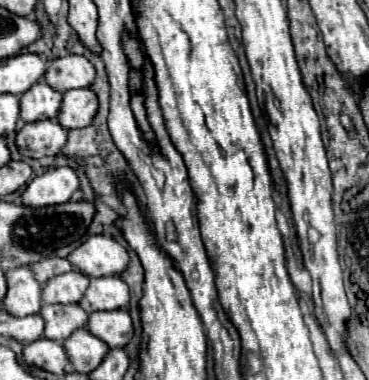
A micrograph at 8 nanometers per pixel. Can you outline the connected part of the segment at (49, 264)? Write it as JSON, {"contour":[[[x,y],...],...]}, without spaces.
{"contour":[[[50,257],[50,259],[38,261],[38,263],[30,265],[30,267],[36,273],[36,279],[40,283],[46,283],[46,281],[50,281],[56,275],[62,275],[62,273],[68,273],[68,271],[76,269],[68,259],[60,259],[60,257]]]}

